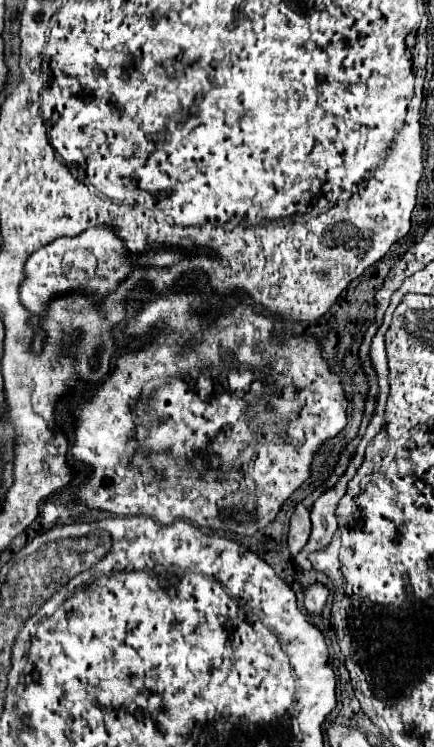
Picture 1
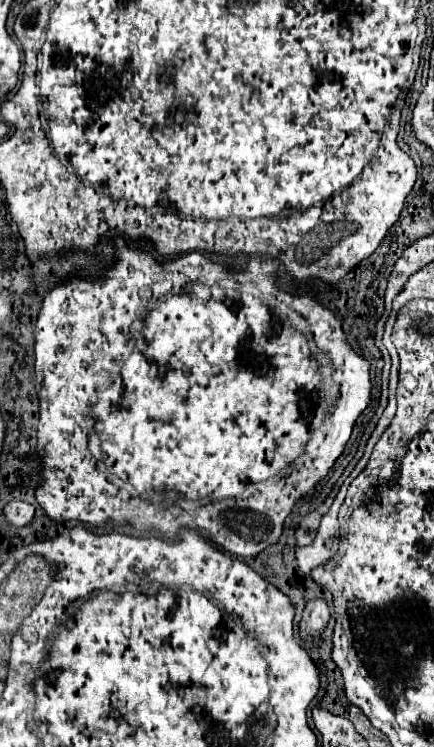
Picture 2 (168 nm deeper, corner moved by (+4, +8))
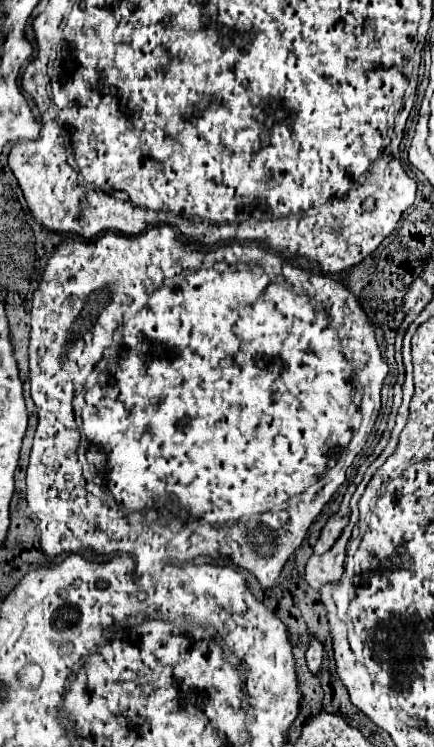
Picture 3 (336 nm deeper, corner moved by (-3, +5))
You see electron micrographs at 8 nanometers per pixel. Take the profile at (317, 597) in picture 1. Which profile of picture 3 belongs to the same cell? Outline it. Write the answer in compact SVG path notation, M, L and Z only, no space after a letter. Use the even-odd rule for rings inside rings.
M314 637L314 639L310 641L308 651L306 651L306 663L308 663L310 671L318 673L318 669L320 669L320 661L322 661L322 655L324 655L324 645L322 645L322 641L320 641L318 637Z

